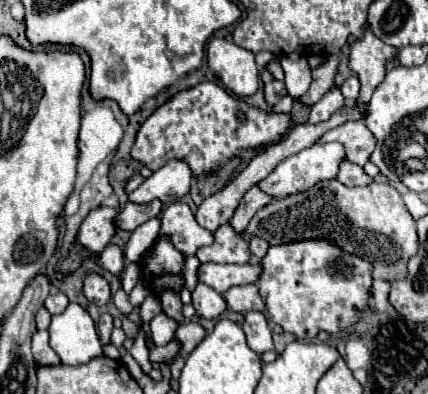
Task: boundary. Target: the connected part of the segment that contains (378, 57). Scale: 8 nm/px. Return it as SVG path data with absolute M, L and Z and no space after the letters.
M363 25L363 37L355 39L349 47L349 69L357 75L361 81L361 93L359 101L367 103L373 95L373 91L383 83L387 63L397 57L397 47L391 47L383 43L379 37L375 37L369 29L369 25Z

